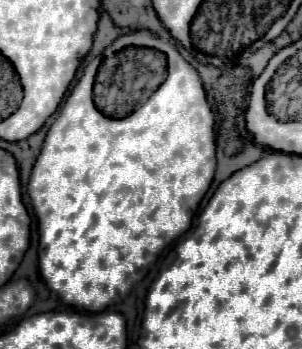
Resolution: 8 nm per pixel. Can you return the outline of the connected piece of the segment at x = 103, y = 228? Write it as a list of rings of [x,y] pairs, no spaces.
[[[147,30],[130,31],[128,34],[119,37],[104,50],[103,55],[110,57],[112,53],[118,52],[127,46],[155,46],[157,50],[163,50],[167,54],[167,62],[169,62],[167,80],[151,94],[151,98],[143,106],[133,110],[129,116],[125,116],[125,118],[109,118],[109,116],[101,114],[97,110],[95,102],[93,102],[93,85],[98,73],[98,67],[103,59],[94,59],[89,62],[85,66],[83,76],[79,78],[79,82],[71,90],[69,98],[65,100],[57,120],[51,124],[51,128],[47,132],[47,138],[43,142],[41,154],[39,154],[35,166],[33,166],[33,172],[31,172],[31,178],[29,178],[29,186],[27,186],[27,192],[31,196],[35,214],[39,218],[39,270],[41,270],[41,276],[47,282],[47,286],[61,296],[61,300],[65,304],[69,304],[73,308],[79,308],[79,310],[87,310],[87,312],[101,312],[105,308],[113,308],[115,302],[125,298],[131,292],[131,288],[139,280],[143,280],[149,264],[157,260],[157,256],[163,252],[163,248],[169,246],[175,238],[179,238],[183,232],[189,230],[191,220],[193,220],[193,216],[195,216],[205,192],[211,186],[211,180],[213,180],[213,174],[215,174],[215,166],[217,166],[217,160],[215,160],[215,134],[213,134],[215,116],[211,112],[211,106],[209,106],[209,100],[207,100],[207,94],[205,94],[205,88],[203,88],[199,72],[177,52],[175,45],[163,40],[163,38],[158,38]]]

